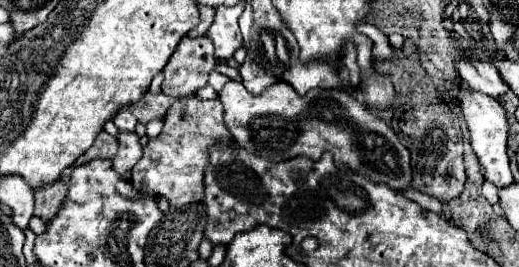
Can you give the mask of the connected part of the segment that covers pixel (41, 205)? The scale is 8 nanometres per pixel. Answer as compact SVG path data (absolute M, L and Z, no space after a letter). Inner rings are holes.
M63 176L63 180L57 180L55 184L47 186L47 188L41 188L37 194L35 194L35 216L49 222L53 220L59 210L61 210L61 204L67 196L67 182L69 182L69 176Z

